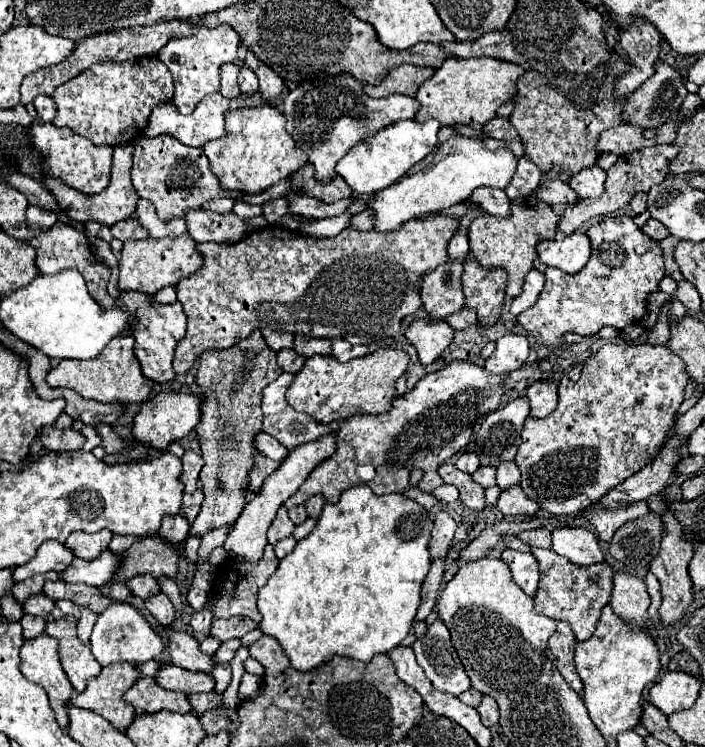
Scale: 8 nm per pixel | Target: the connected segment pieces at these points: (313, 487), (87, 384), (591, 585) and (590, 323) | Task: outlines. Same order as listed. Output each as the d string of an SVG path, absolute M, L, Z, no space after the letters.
M455 360L445 368L421 378L417 386L403 398L395 398L393 408L387 414L351 416L337 430L335 454L323 460L309 474L309 478L285 502L285 506L301 506L315 494L321 494L327 498L327 502L335 504L341 492L363 484L363 480L355 474L355 468L361 464L371 464L375 468L375 478L367 482L375 494L403 492L409 486L409 474L413 470L423 470L419 488L423 492L433 492L443 484L437 468L469 444L477 418L499 408L501 396L505 392L503 378L505 376L493 376L485 372L483 366Z
M121 334L115 336L93 360L61 360L59 366L55 366L53 372L49 372L47 384L71 388L79 392L83 398L97 402L121 402L121 404L145 402L153 388L153 382L143 376L139 360L133 354L133 344L135 344L133 336Z
M533 548L533 556L539 562L541 570L541 580L539 580L539 590L535 594L535 610L547 618L553 620L563 620L571 624L575 636L579 642L587 640L597 626L601 608L609 604L609 596L613 590L613 572L607 562L593 564L589 568L581 568L575 564L569 564L567 558L557 556L551 548Z
M607 216L605 220L593 224L587 230L587 236L591 240L591 258L585 264L583 272L577 276L569 276L561 272L559 268L547 268L545 270L545 286L539 294L539 300L529 310L521 312L517 316L517 322L535 336L537 344L551 346L551 348L569 348L563 340L563 334L573 332L579 336L593 336L603 326L613 326L617 330L623 330L629 324L639 324L647 314L647 300L653 292L659 292L659 282L665 276L663 270L663 252L659 248L659 242L649 240L641 228L633 222L629 216Z

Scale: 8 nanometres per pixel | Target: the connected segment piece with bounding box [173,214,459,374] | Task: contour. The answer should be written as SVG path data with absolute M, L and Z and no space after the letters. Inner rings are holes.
M435 214L421 220L409 220L401 232L389 232L389 236L381 236L381 232L373 230L357 232L345 228L335 238L317 240L295 232L281 232L271 226L249 232L237 244L197 244L203 266L177 284L177 300L187 314L187 334L175 350L175 372L185 374L203 352L225 350L259 328L303 334L309 338L345 338L351 344L365 346L381 338L397 336L401 320L421 306L421 278L447 260L447 244L457 228L459 218Z

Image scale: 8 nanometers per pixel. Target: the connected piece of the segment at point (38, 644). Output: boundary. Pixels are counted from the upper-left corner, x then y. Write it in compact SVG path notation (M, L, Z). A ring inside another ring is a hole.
M45 634L27 640L21 648L21 672L27 680L45 688L57 724L67 728L69 714L65 706L73 694L73 686L61 668L61 660L57 656L57 640Z

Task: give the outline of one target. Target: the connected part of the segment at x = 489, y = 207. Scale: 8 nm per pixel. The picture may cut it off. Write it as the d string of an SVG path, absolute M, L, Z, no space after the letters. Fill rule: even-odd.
M479 188L471 198L473 198L473 200L479 200L479 202L485 200L485 212L487 212L487 214L509 216L511 198L509 198L505 192L501 192L501 190L493 190L493 188L489 188L489 190L491 190L491 196L489 196L489 192L483 194L483 188ZM501 196L503 196L503 198L501 198ZM501 202L503 202L503 206L501 206Z

